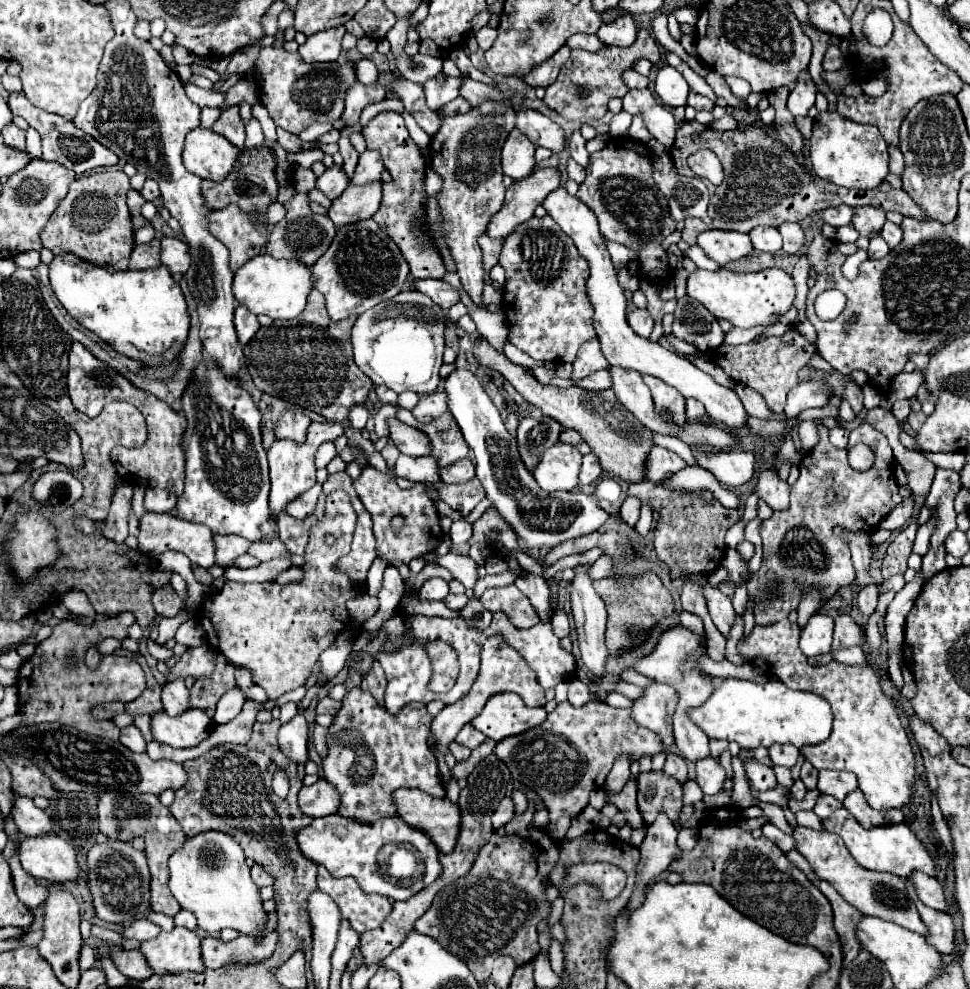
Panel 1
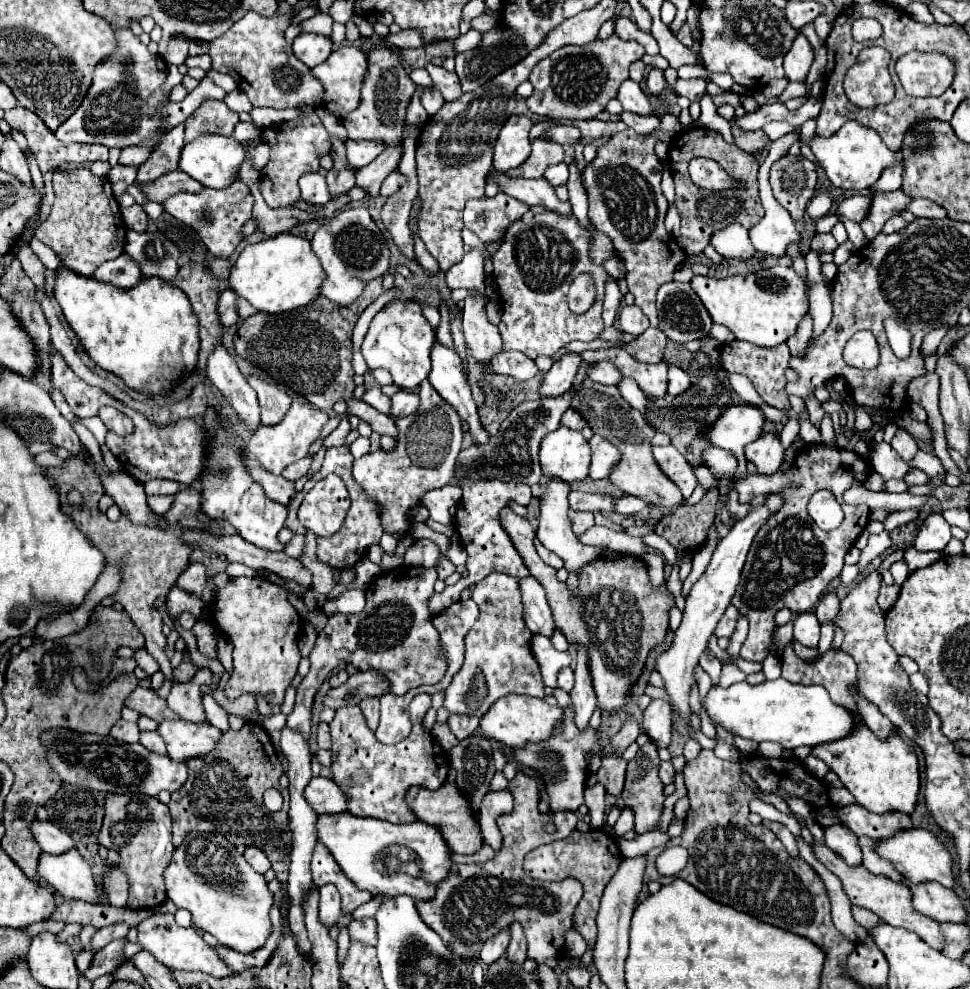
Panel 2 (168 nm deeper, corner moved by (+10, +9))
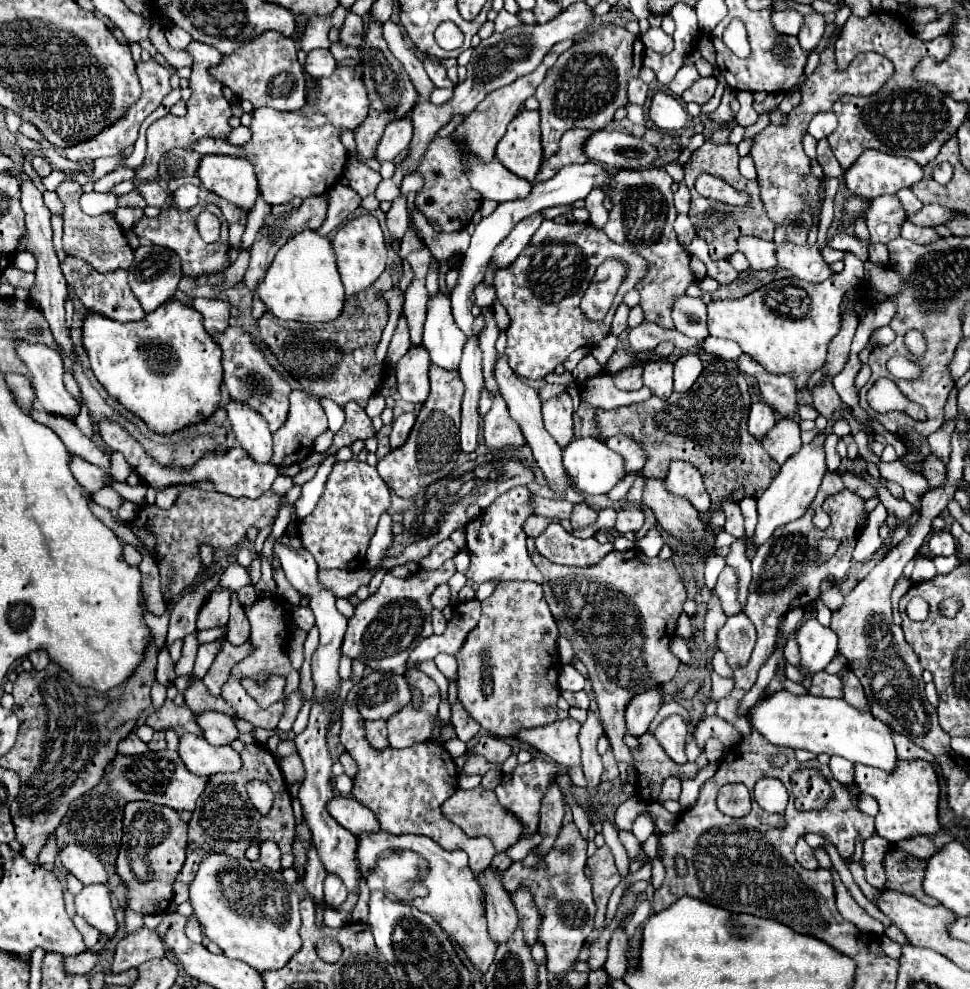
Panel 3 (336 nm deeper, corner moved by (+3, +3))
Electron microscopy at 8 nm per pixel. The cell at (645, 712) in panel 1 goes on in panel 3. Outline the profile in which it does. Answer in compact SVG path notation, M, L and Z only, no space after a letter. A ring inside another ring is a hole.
M667 716L653 732L655 740L663 746L663 750L669 754L669 758L677 764L685 764L687 756L683 752L685 748L685 736L687 736L687 724L681 716Z

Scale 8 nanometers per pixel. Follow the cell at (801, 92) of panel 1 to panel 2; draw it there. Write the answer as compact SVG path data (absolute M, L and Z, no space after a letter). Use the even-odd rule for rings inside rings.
M798 32L790 52L784 56L784 70L788 74L788 80L804 82L808 76L812 60L814 60L814 52L812 52L810 42L802 32Z

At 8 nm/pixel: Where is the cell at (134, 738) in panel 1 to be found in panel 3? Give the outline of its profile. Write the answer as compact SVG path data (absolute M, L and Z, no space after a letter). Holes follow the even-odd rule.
M131 732L119 742L119 752L121 754L129 754L129 756L143 754L143 752L147 752L147 744L143 740L139 740L139 736L135 732Z

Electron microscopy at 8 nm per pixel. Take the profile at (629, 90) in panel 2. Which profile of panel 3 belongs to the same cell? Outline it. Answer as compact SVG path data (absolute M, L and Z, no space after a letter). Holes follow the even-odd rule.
M633 78L631 84L629 84L629 90L627 90L629 102L643 106L645 100L647 100L647 92L649 92L649 90L647 90L647 84L645 84L641 78Z

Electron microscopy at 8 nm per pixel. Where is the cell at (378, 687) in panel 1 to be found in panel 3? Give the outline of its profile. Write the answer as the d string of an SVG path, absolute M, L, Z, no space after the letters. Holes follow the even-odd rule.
M377 720L377 722L365 722L365 736L367 740L371 742L373 748L387 748L387 728L385 728L385 722L383 720Z

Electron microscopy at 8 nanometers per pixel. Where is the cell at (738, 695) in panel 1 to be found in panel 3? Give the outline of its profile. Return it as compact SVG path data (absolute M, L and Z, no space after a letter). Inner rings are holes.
M779 690L759 698L749 710L747 716L751 724L763 738L775 746L785 748L801 748L813 754L829 754L843 756L849 762L859 762L867 766L877 766L881 770L891 772L897 762L895 746L891 740L891 730L887 724L877 720L869 712L859 712L849 706L841 698L821 698L813 694L791 694L787 690Z

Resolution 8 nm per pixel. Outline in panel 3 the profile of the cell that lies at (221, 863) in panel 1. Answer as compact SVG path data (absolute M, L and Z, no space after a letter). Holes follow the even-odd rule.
M207 852L207 856L199 864L195 880L189 884L189 902L193 906L193 914L203 926L205 936L219 944L225 956L243 960L259 972L283 968L289 958L301 948L299 898L291 888L287 890L281 872L267 870L259 862L249 862L247 858L235 860L225 852Z

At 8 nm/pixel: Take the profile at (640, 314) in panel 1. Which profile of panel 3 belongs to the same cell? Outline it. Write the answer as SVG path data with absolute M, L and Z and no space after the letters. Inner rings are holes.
M647 320L629 330L629 344L631 344L635 354L651 352L655 348L655 344L661 344L661 342L667 342L667 340L673 342L681 352L697 350L695 340L681 336L677 330L665 330L665 328L661 328L657 324L651 324Z

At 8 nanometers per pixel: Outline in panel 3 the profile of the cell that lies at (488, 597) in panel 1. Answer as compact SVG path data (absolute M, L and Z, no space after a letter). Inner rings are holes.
M499 582L493 594L481 602L479 624L467 634L467 640L457 654L459 664L459 702L493 736L513 736L519 728L535 728L557 720L559 698L559 668L561 660L555 648L559 636L557 624L545 602L541 584L537 582Z

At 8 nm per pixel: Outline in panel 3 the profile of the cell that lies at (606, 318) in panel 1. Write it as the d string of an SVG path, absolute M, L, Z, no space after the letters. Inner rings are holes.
M475 158L469 160L469 180L483 198L491 198L497 202L519 200L529 194L529 182L509 172L497 160L489 164L483 164Z

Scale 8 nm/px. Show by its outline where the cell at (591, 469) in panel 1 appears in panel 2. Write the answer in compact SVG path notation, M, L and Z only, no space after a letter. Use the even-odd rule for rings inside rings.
M594 434L592 440L590 440L590 446L592 446L592 452L594 452L594 460L592 460L592 466L590 466L590 478L592 480L598 480L598 478L608 478L612 468L620 462L622 458L622 452L616 450L614 444L610 444L604 436L600 434Z

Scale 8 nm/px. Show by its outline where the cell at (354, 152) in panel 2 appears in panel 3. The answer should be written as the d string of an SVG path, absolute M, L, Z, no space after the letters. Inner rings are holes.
M401 118L401 120L393 120L387 128L385 134L377 146L375 152L375 160L381 162L393 162L407 146L411 140L413 128L411 128L411 120L409 118Z

